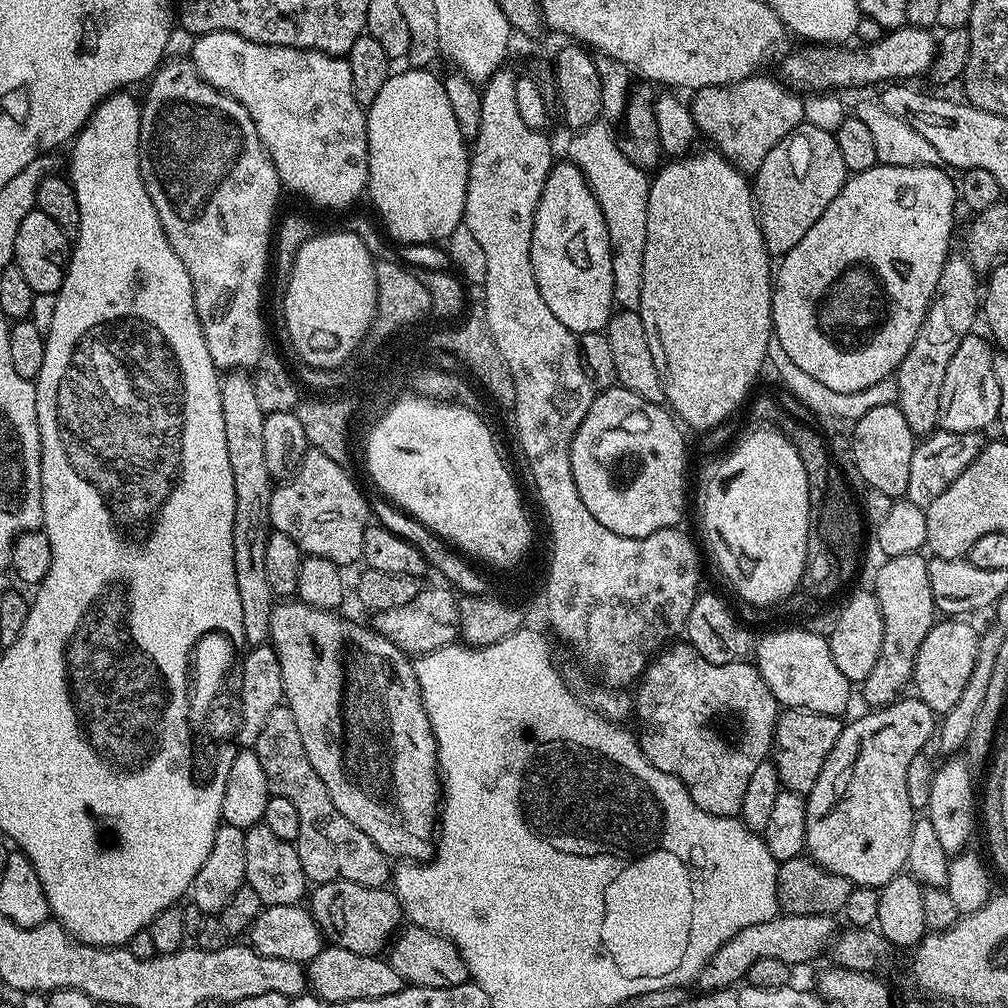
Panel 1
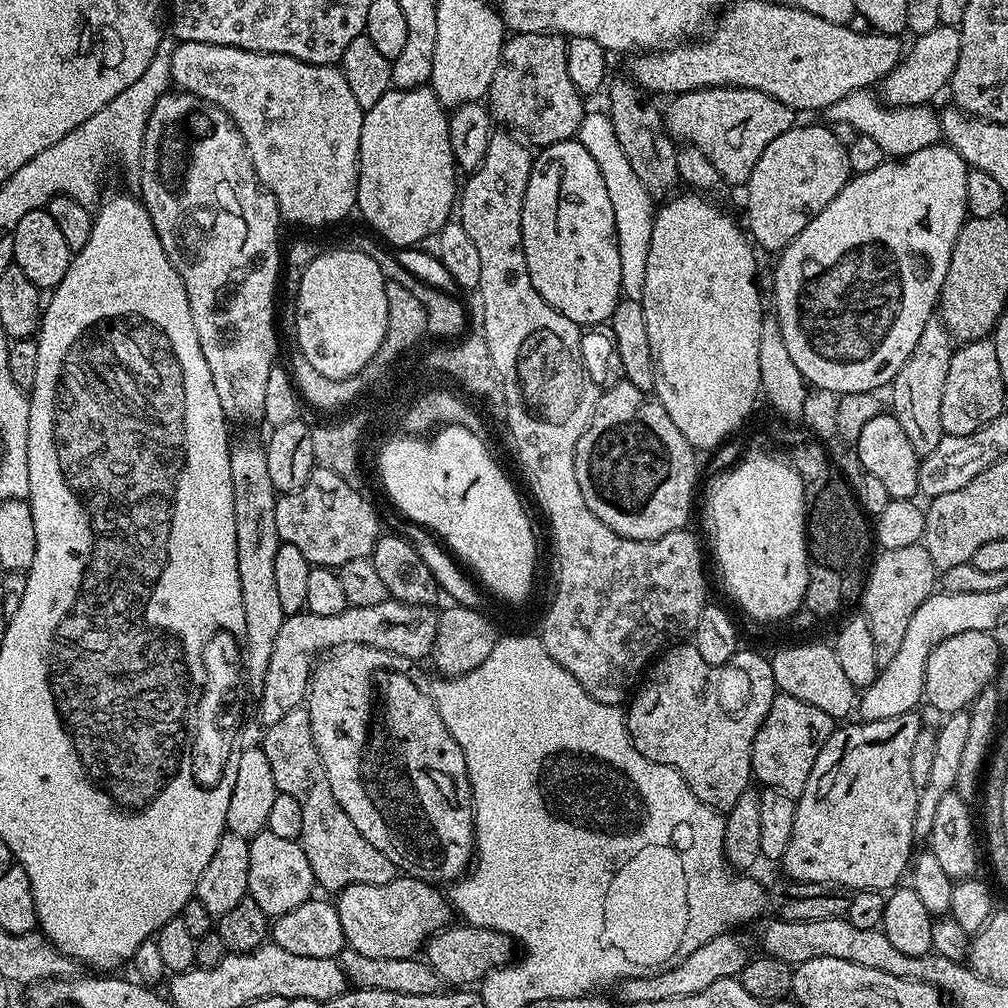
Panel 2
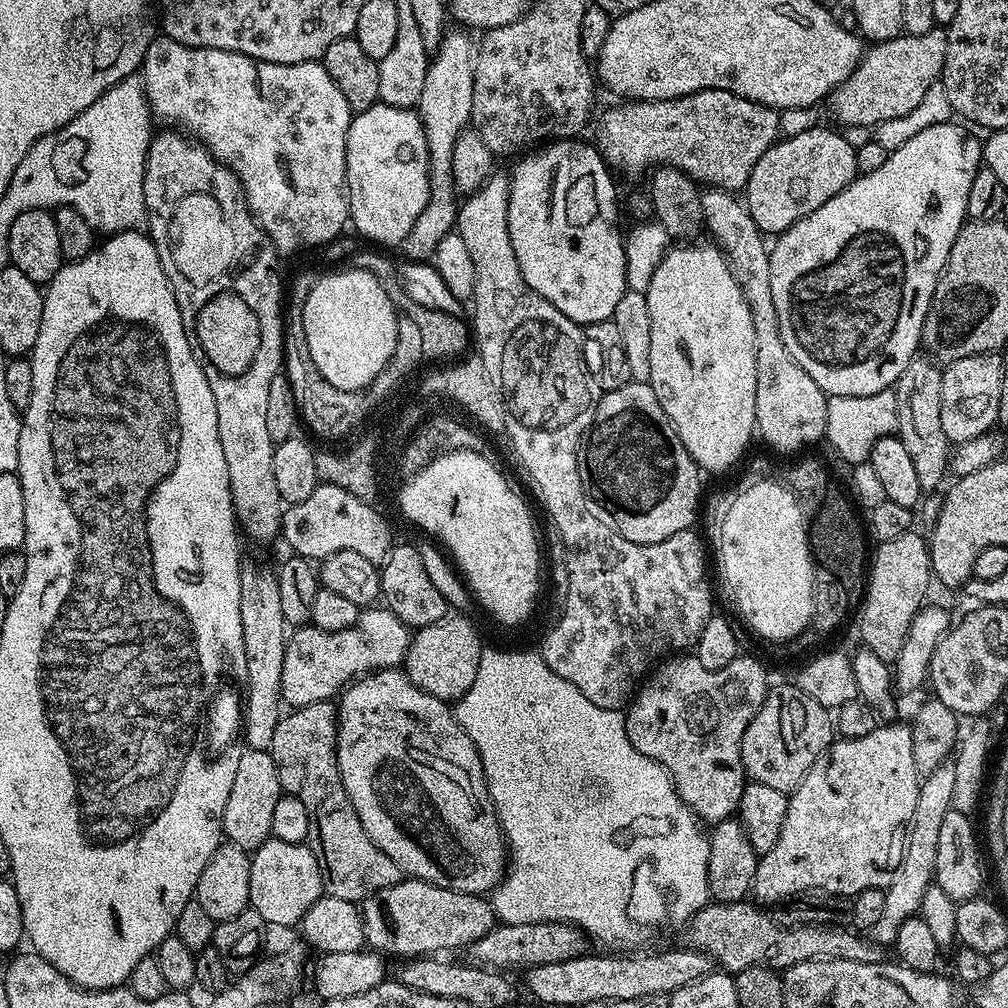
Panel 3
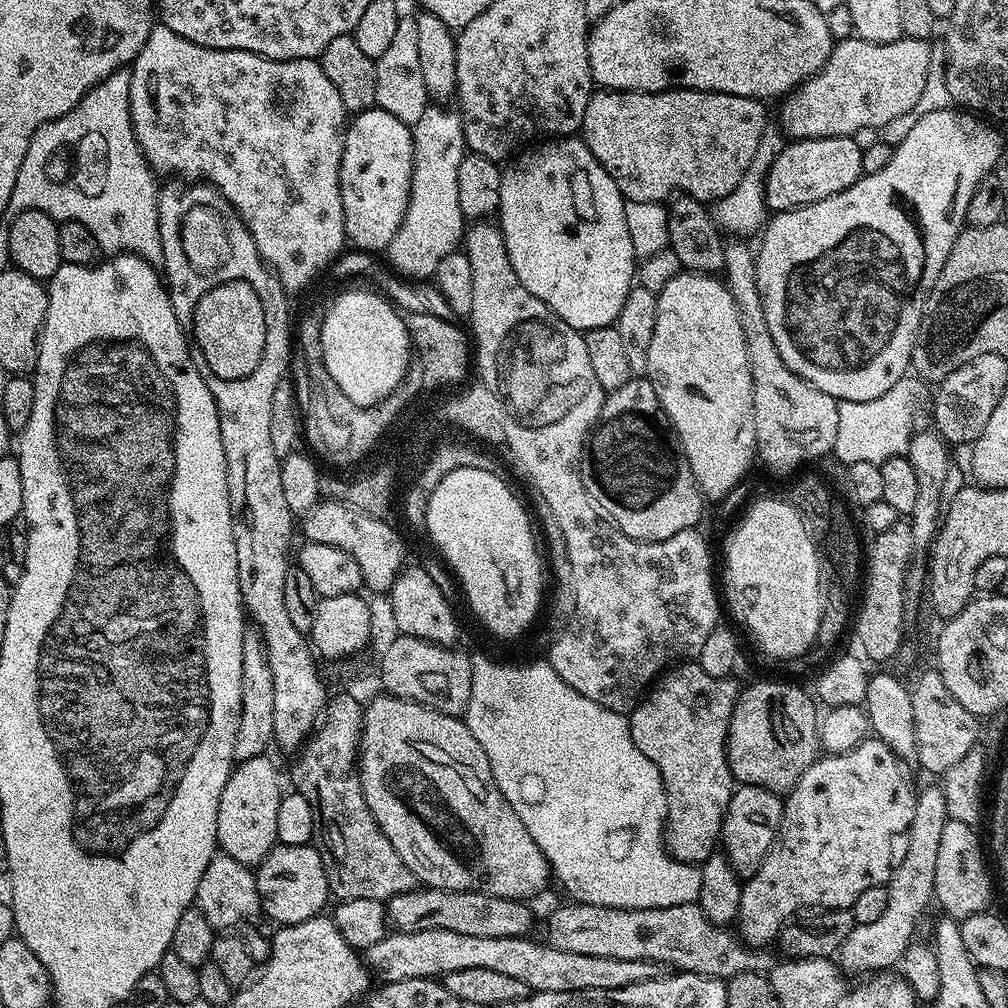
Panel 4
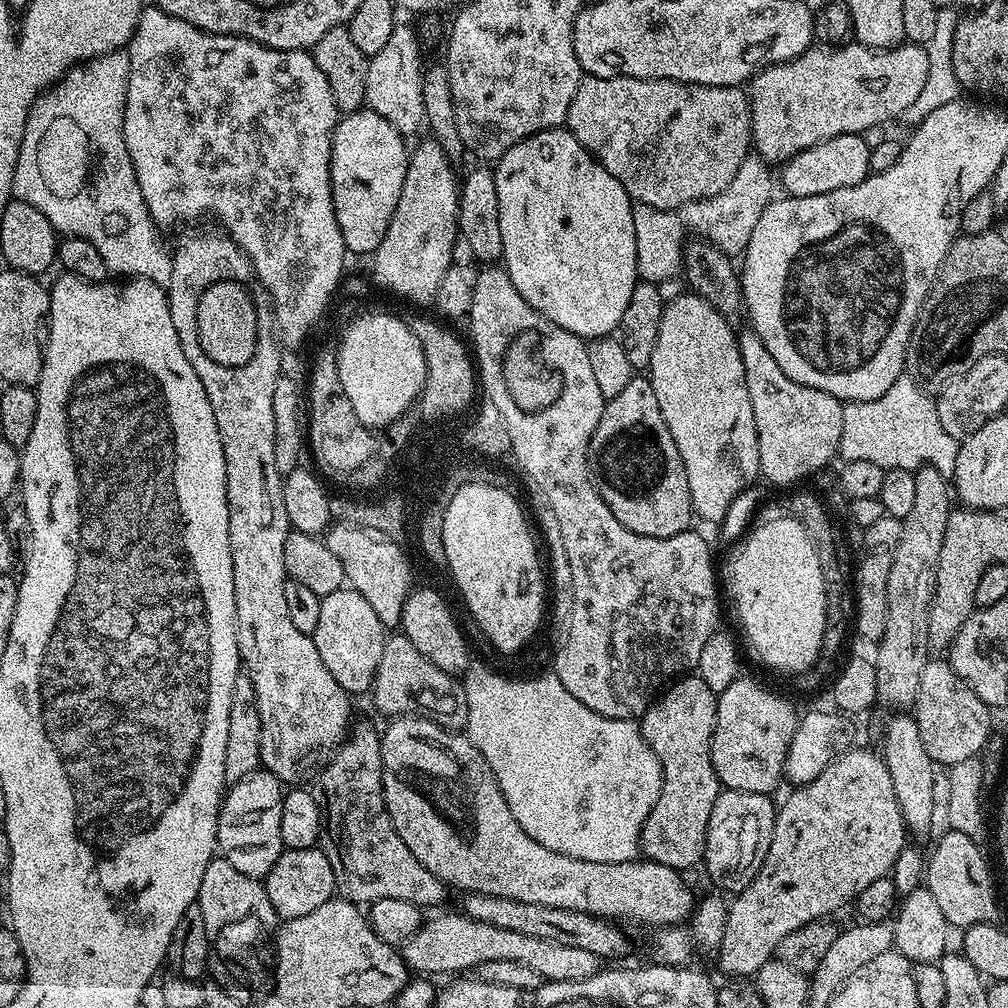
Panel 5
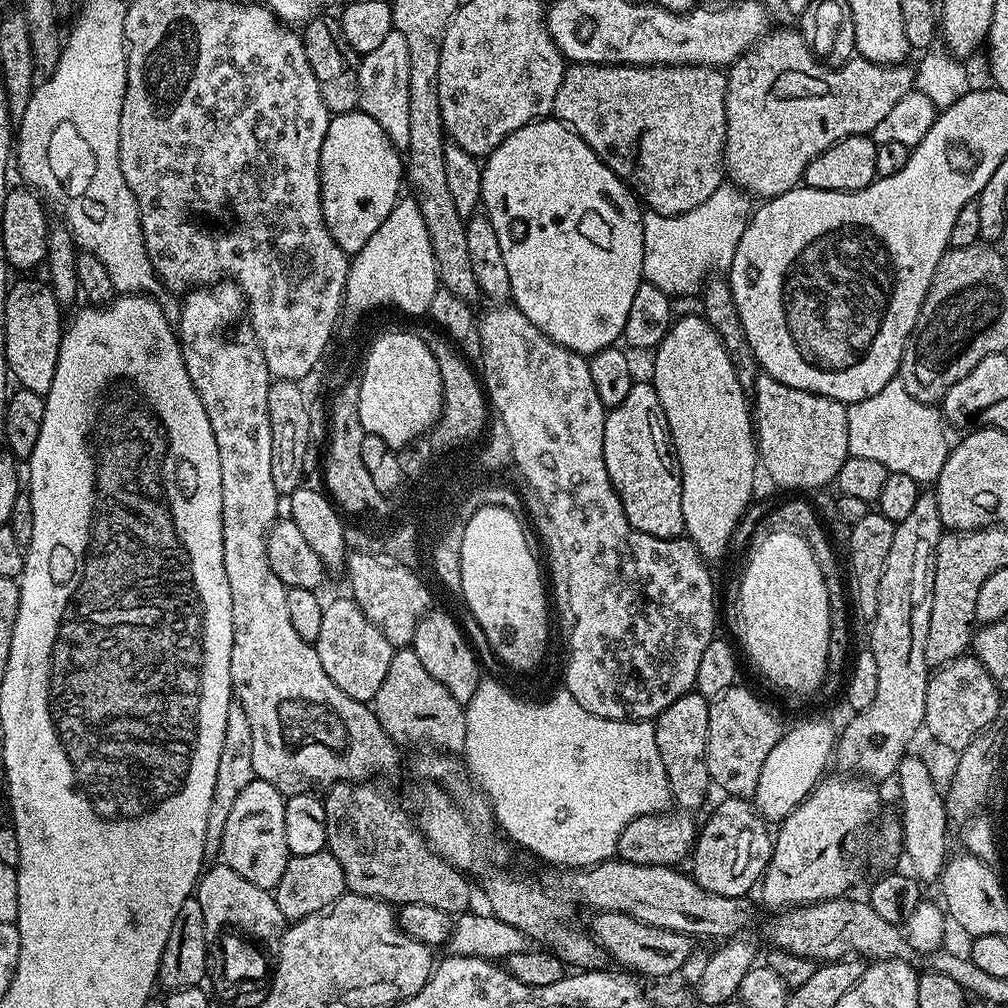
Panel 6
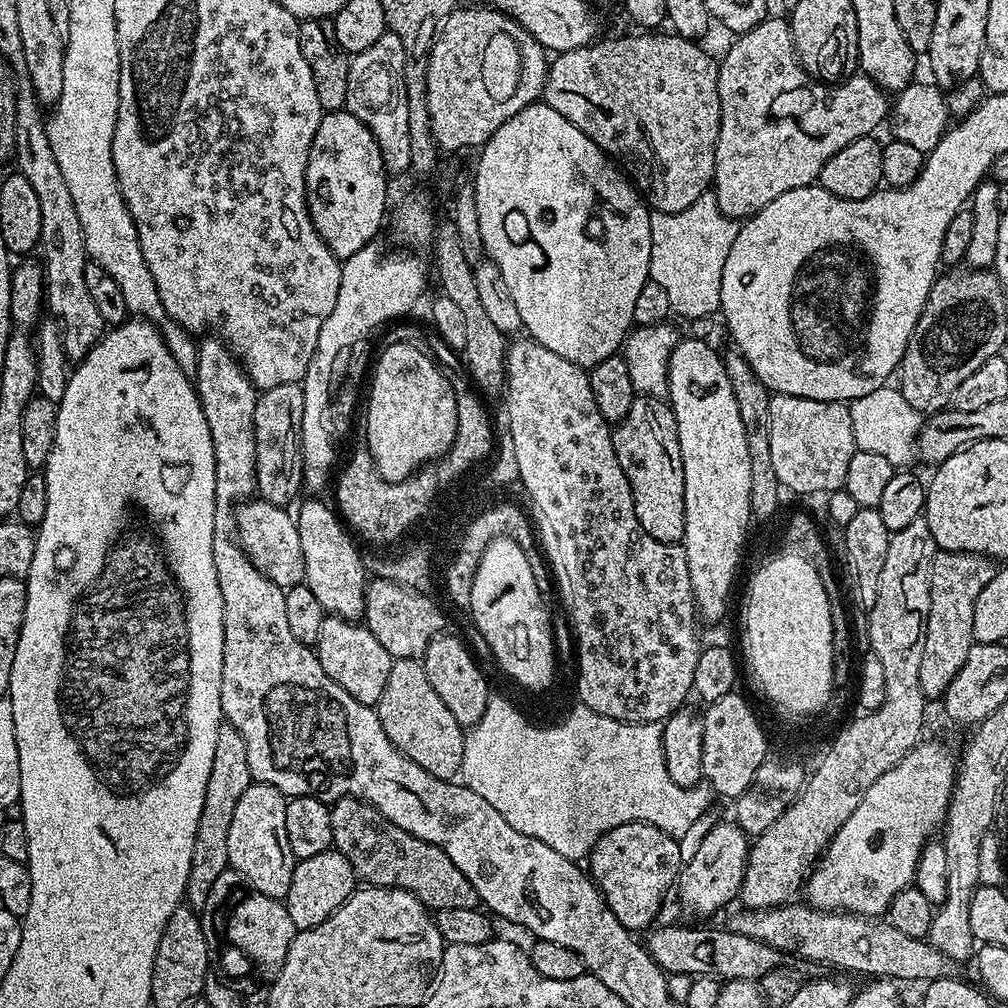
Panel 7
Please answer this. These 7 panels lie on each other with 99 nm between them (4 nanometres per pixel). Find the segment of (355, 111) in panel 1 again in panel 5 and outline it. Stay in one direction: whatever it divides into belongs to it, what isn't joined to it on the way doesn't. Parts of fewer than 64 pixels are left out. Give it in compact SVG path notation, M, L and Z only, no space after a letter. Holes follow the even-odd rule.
M155 6L145 7L141 12L138 26L128 41L126 51L130 58L130 78L124 107L124 137L130 162L134 166L134 174L138 178L138 190L142 190L142 198L146 202L150 218L164 229L172 228L175 224L184 224L187 220L196 220L199 216L217 216L220 219L219 227L248 255L256 276L272 297L276 330L281 345L285 349L298 347L311 334L312 327L323 318L332 295L337 295L341 281L346 276L346 249L342 230L338 230L338 218L334 214L330 182L332 131L336 129L338 109L334 102L334 94L330 94L330 82L326 82L326 74L318 70L311 51L278 50L248 40L245 36L223 36L204 32L200 28L190 26L190 22L182 22L182 18L174 18Z

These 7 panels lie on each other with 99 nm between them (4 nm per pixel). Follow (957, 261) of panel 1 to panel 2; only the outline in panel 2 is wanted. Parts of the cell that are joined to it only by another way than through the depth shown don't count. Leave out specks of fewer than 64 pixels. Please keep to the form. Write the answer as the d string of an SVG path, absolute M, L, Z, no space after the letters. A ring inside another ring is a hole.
M929 322L918 338L918 346L906 358L902 370L898 370L890 385L892 392L891 415L898 418L898 423L910 438L916 455L923 458L938 446L946 434L942 430L942 394L946 387L946 373L950 370L950 358L954 351L954 341L947 328L940 322Z

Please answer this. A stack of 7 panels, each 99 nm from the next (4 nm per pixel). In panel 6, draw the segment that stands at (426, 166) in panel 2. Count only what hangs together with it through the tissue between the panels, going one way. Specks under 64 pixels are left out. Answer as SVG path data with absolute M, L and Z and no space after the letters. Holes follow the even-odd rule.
M338 112L329 119L320 151L320 201L326 230L344 252L355 254L370 242L374 230L386 222L386 214L401 199L400 180L402 184L405 176L401 149L392 145L370 114Z

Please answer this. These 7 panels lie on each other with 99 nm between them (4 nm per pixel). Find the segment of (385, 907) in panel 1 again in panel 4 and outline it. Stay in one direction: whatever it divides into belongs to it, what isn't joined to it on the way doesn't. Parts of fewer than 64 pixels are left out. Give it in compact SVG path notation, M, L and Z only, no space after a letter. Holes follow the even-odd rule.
M417 887L406 894L392 896L386 902L386 920L397 932L418 930L454 930L457 934L474 934L478 938L518 938L528 936L532 928L532 912L523 900L494 898L490 894L477 892L451 892L441 888Z

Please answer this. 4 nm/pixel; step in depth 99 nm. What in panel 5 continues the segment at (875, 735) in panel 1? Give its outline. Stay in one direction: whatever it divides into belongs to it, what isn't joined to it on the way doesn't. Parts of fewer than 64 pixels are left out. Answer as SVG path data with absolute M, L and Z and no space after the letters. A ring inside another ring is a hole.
M849 750L843 756L837 756L835 760L830 762L830 766L826 766L826 770L822 770L822 774L818 774L818 778L814 778L814 782L793 787L791 789L792 793L785 798L784 805L781 803L777 807L770 850L754 878L754 882L750 882L750 886L746 886L741 892L735 893L733 900L736 901L733 902L732 900L728 904L725 933L718 949L720 968L725 972L725 977L755 977L756 972L762 970L762 966L765 966L768 960L775 957L778 942L782 942L782 938L786 938L786 934L790 934L790 930L798 930L798 926L806 926L815 920L831 917L833 915L831 912L836 912L839 908L846 907L847 904L849 907L858 898L858 894L862 894L862 890L866 890L866 886L870 886L870 882L878 882L878 878L891 873L896 864L898 854L906 847L906 840L904 840L906 829L902 818L902 810L898 810L898 797L894 795L894 782L890 782L890 770L886 770L886 762L883 755L876 753L875 756L872 752L856 751Z

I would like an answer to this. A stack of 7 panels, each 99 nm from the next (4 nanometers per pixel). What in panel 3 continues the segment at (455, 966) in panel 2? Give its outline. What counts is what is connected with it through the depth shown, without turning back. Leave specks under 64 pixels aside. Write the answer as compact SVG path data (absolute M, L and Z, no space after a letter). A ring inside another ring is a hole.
M538 922L537 924L497 923L482 938L471 944L471 959L477 965L489 970L508 970L504 968L521 968L527 970L536 965L562 962L575 956L583 956L589 951L590 941L575 924L558 922Z

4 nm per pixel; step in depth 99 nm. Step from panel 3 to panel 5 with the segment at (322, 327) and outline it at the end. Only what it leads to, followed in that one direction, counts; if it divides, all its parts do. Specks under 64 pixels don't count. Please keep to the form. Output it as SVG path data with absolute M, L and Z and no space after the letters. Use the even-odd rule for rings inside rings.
M368 312L342 333L339 342L338 375L354 414L365 429L387 429L424 391L426 358L418 338L414 338L407 319L399 320L388 312Z

